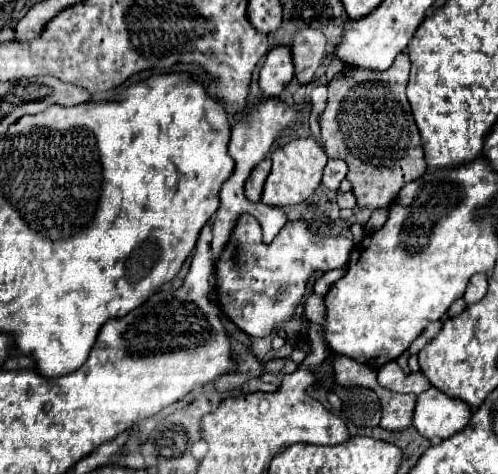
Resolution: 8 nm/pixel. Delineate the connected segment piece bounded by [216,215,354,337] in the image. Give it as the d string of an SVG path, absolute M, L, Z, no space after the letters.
M242 215L238 219L238 223L236 223L236 229L234 229L232 237L230 237L230 243L226 245L226 249L222 253L222 259L216 263L220 309L244 333L248 333L252 337L266 337L274 329L278 329L280 325L288 323L294 317L296 307L298 307L300 299L306 293L306 281L314 273L324 273L324 271L330 271L330 269L344 267L348 263L348 259L350 259L352 247L354 247L354 243L350 239L346 239L346 237L318 239L316 235L312 235L308 223L302 223L302 221L288 221L280 229L280 233L274 237L274 241L264 245L262 243L262 227L260 227L260 223L252 215Z

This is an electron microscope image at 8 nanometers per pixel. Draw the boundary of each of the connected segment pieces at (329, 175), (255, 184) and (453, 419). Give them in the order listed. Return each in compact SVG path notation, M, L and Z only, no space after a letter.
M328 159L326 167L324 167L324 175L322 175L322 183L332 189L332 191L338 191L340 187L340 181L346 177L348 173L348 167L342 159Z
M264 159L262 163L258 163L250 177L246 179L246 187L244 187L244 195L250 199L250 201L260 201L260 195L262 195L262 187L264 187L264 181L270 173L270 159Z
M430 387L426 393L418 395L412 425L428 441L442 441L462 431L470 417L472 411L466 403L458 403L458 399L450 399L436 387Z

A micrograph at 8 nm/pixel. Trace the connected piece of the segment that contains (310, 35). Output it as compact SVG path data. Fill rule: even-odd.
M300 29L290 43L290 51L294 63L294 77L300 85L306 85L310 83L326 53L326 37L320 29Z

